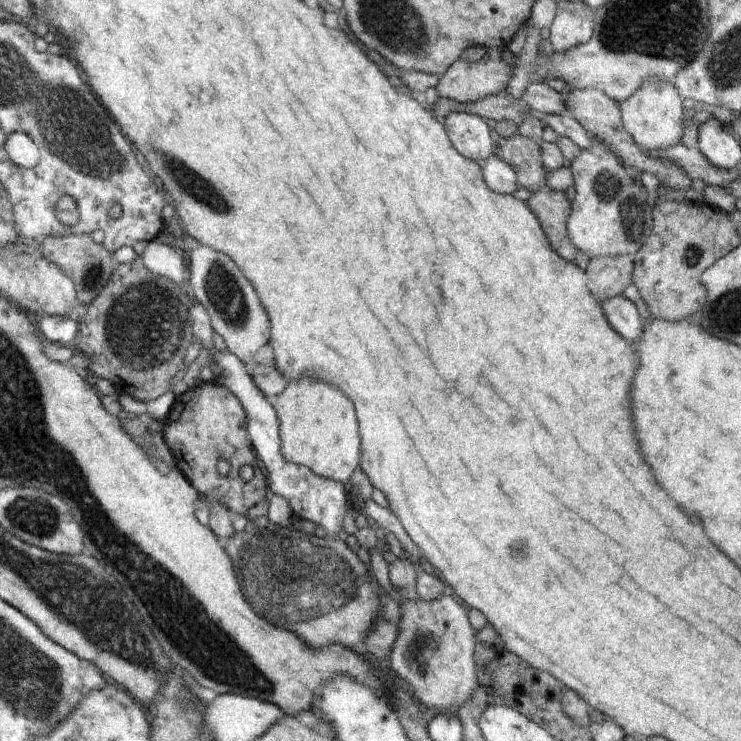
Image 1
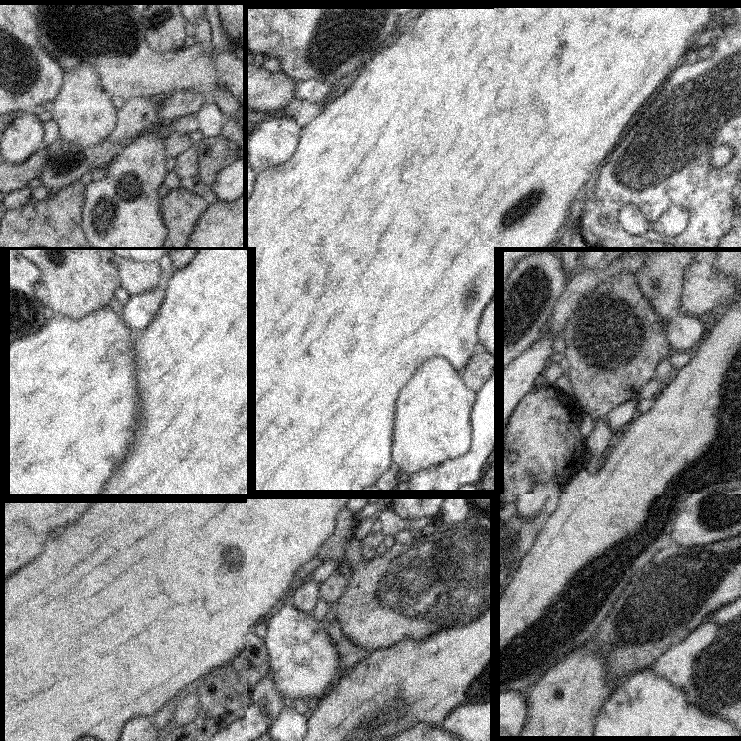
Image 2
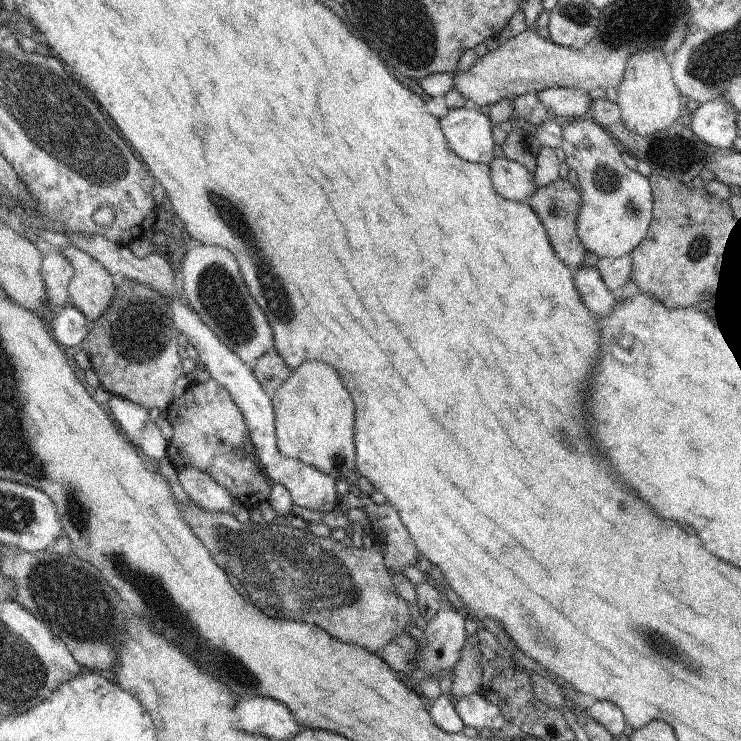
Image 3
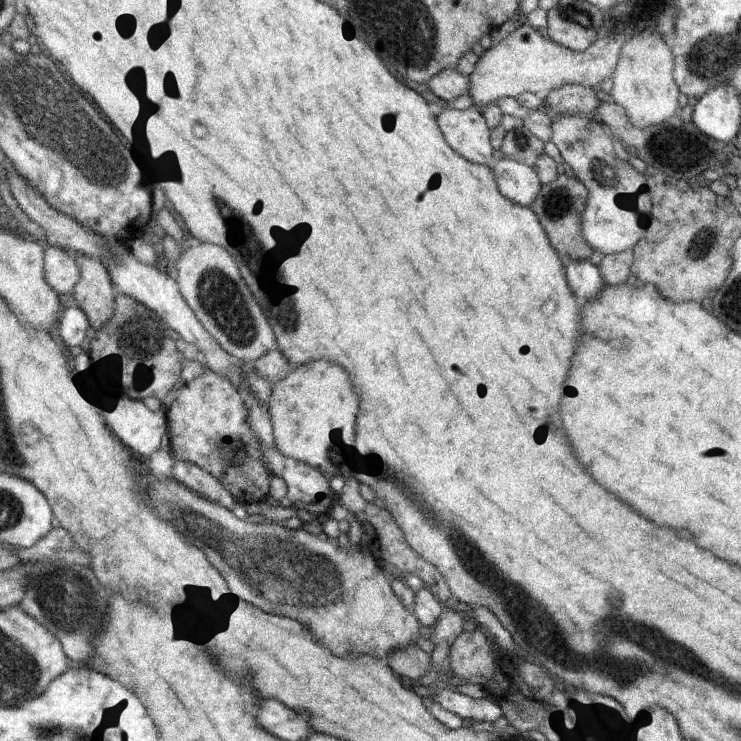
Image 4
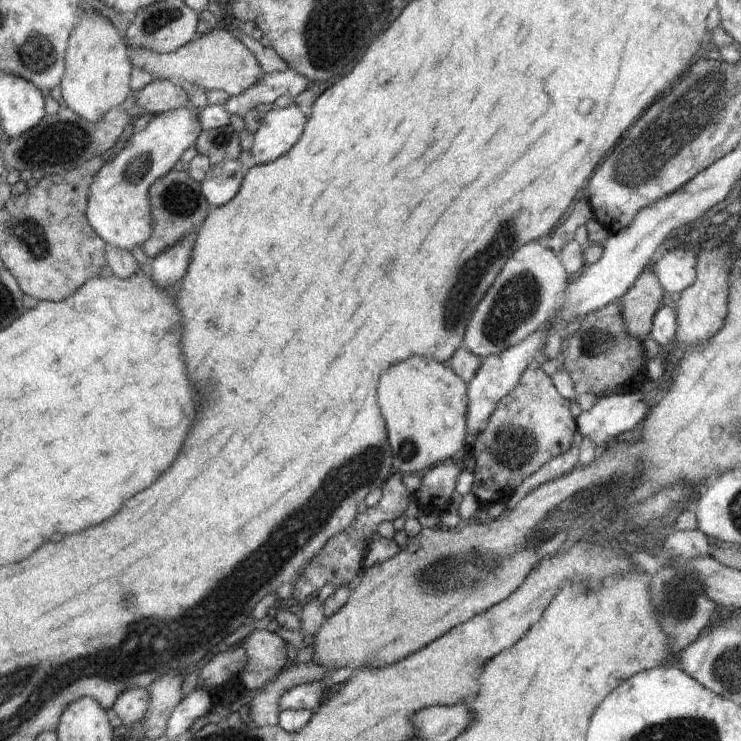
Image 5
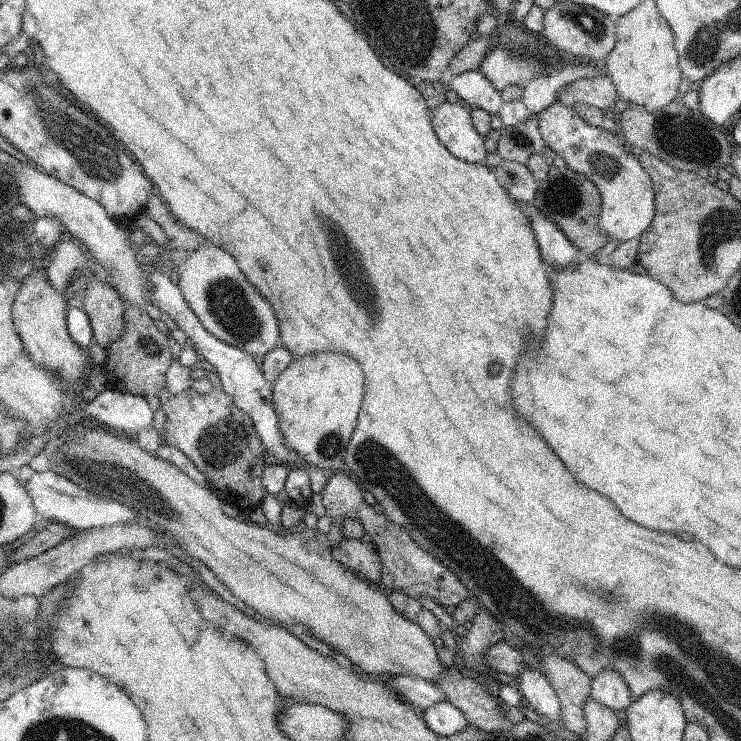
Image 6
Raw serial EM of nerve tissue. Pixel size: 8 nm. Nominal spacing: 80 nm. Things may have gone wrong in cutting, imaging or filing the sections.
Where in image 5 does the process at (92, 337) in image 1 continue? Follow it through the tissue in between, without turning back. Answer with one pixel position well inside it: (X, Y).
(602, 358)

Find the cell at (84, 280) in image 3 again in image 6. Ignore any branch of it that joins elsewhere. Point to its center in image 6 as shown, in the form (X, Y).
(103, 306)

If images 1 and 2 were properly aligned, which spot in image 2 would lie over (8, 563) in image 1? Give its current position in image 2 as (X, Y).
(737, 557)

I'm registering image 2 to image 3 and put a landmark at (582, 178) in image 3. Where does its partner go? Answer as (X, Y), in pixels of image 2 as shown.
(154, 182)

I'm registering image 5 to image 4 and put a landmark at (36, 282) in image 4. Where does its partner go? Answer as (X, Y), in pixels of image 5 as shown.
(704, 282)

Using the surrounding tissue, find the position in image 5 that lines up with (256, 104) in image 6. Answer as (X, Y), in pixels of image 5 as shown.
(484, 104)

